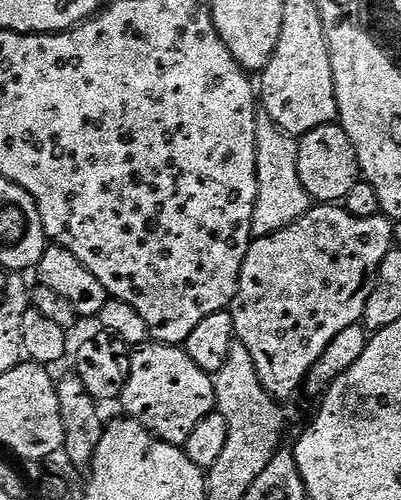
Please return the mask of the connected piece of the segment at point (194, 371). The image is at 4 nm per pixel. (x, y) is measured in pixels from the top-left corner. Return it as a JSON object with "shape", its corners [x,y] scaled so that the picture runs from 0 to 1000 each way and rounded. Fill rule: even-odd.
{"shape":[[[369,684],[344,698],[327,714],[322,756],[307,774],[302,810],[319,834],[339,840],[352,854],[424,888],[464,890],[471,868],[491,860],[491,852],[524,824],[539,822],[536,762],[529,746],[501,740],[481,716],[454,694],[431,688]]]}

